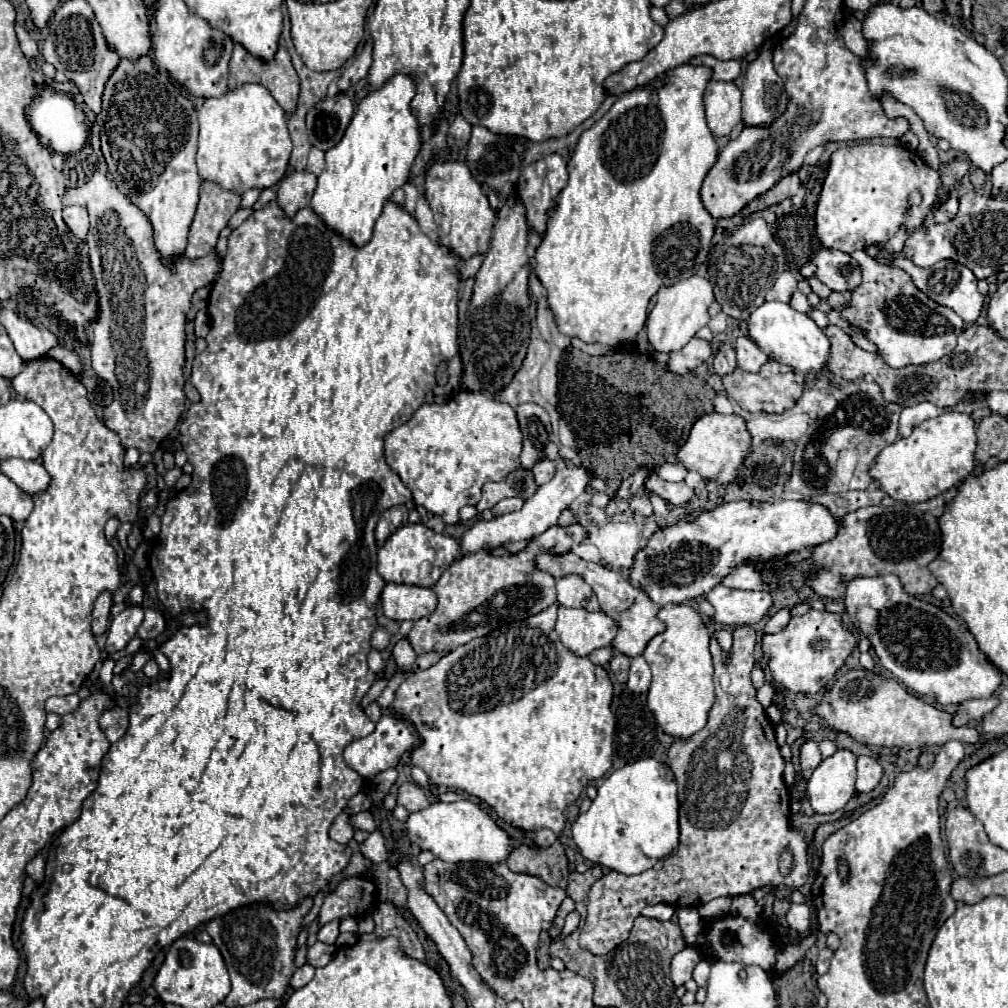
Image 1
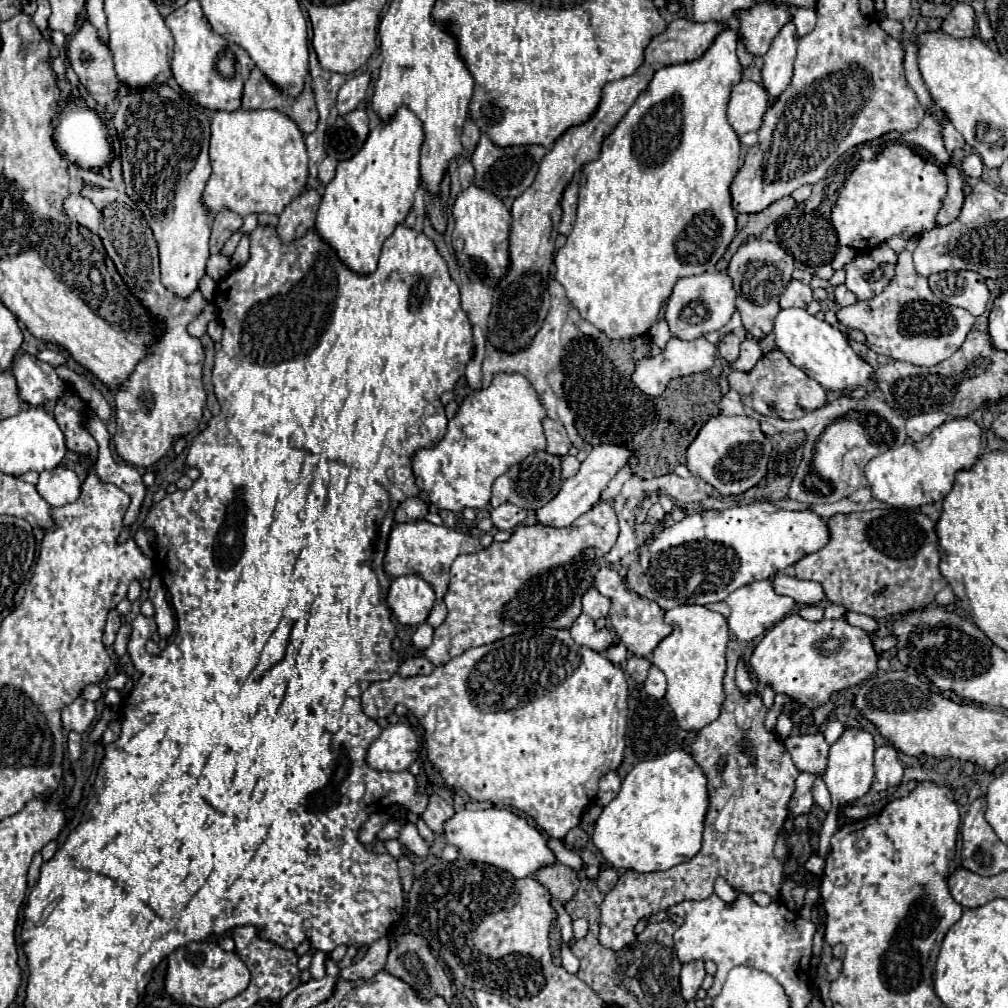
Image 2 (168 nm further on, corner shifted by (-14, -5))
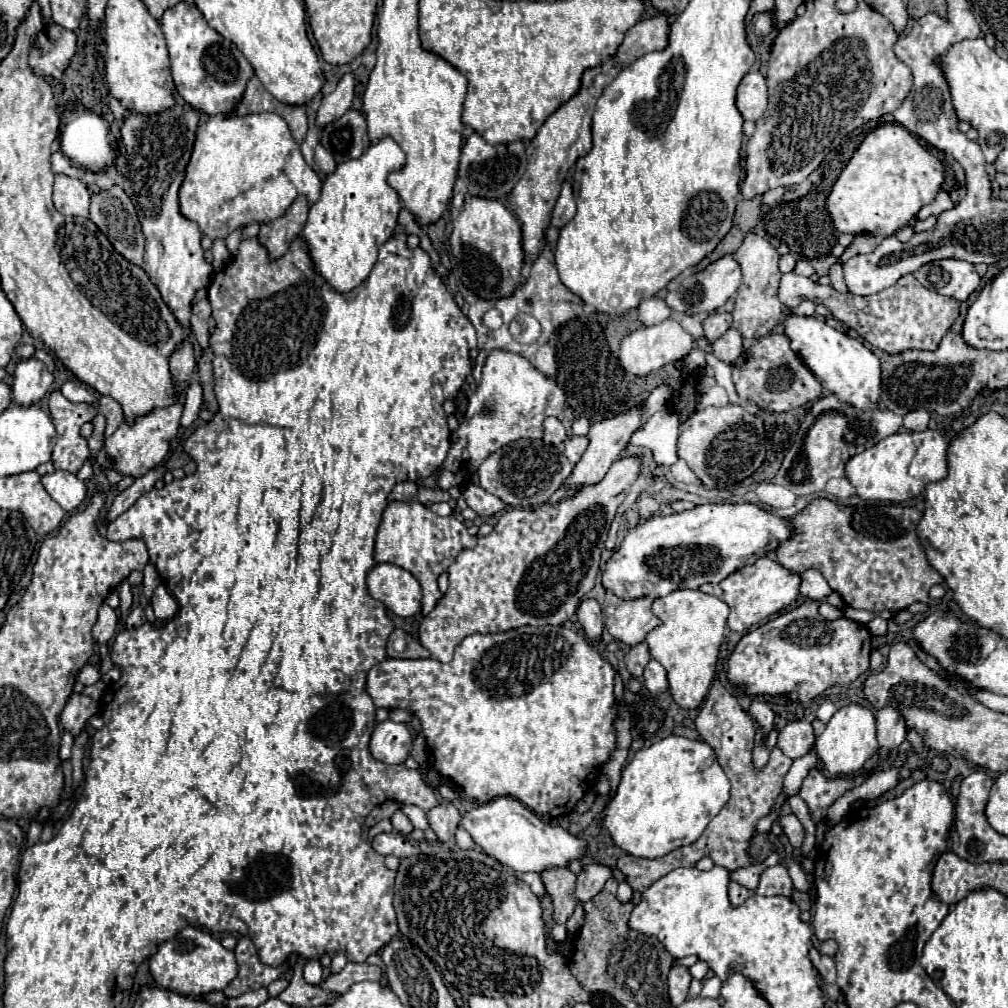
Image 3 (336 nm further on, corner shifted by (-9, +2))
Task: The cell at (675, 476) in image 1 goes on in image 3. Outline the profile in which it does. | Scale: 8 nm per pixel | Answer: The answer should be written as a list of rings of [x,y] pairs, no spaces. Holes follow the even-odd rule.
[[[663,410],[653,414],[629,440],[633,446],[643,446],[653,452],[653,458],[661,466],[677,462],[677,438],[679,438],[679,414],[675,410]]]

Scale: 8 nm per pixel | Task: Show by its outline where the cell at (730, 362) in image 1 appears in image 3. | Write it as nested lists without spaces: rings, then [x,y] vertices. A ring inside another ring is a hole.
[[[713,312],[703,320],[703,330],[709,342],[715,342],[719,334],[725,334],[731,326],[731,314],[729,312]]]

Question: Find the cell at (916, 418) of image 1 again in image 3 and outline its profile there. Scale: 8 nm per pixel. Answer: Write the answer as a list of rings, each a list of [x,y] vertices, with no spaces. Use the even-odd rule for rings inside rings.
[[[927,410],[909,412],[909,414],[903,418],[903,426],[905,426],[907,430],[927,430],[927,424],[929,424],[929,412],[927,412]]]

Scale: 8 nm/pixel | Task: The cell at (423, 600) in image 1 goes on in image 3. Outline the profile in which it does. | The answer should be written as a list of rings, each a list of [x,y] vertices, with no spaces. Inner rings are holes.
[[[375,564],[367,574],[369,596],[383,602],[397,616],[421,610],[421,586],[415,576],[395,564]]]

